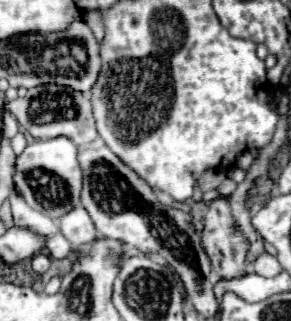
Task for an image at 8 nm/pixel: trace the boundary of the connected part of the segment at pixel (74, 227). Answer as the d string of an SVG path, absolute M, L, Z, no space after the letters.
M82 206L74 208L72 212L68 212L68 216L64 216L60 220L60 232L76 246L90 244L90 242L94 242L98 238L94 222L92 222L92 218L88 216L88 212Z

